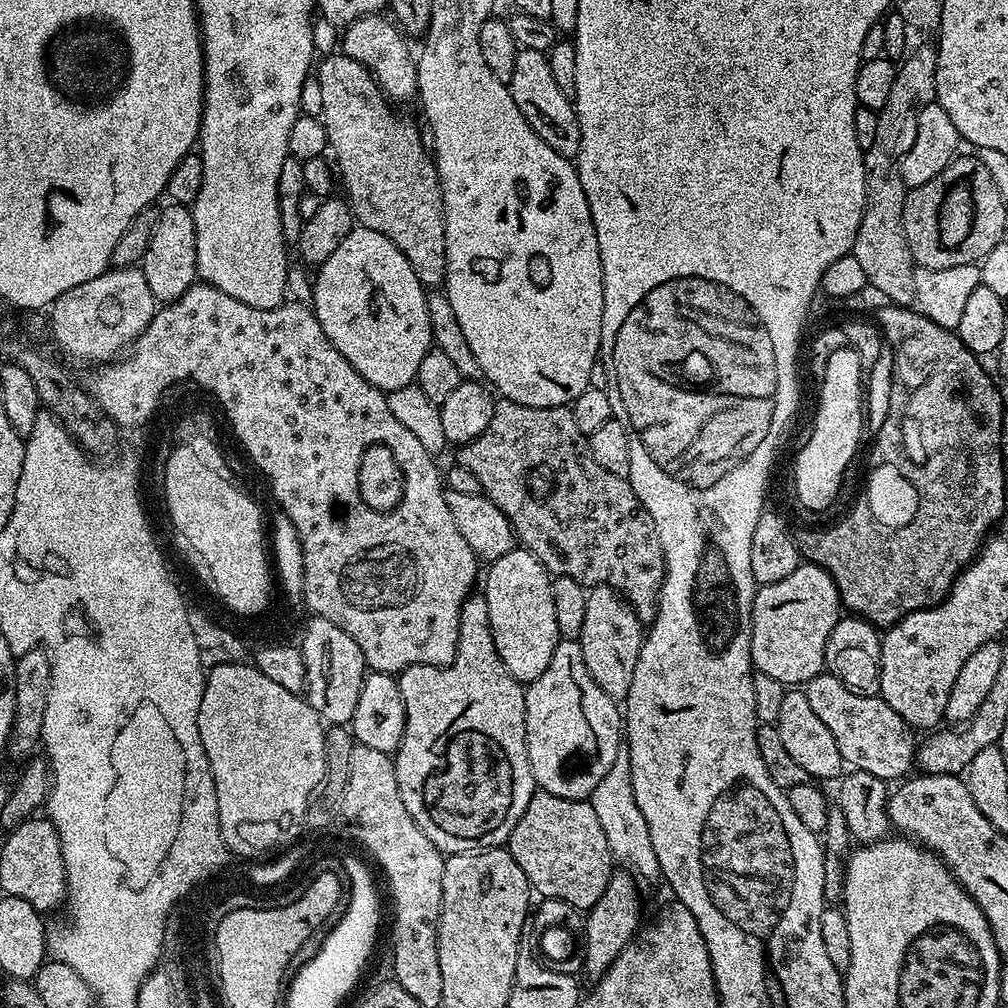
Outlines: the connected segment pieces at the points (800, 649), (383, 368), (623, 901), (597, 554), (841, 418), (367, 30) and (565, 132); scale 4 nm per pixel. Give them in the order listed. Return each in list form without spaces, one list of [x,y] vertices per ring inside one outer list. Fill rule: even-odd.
[[[801,562],[794,574],[786,574],[782,582],[762,584],[756,589],[752,611],[752,667],[759,675],[769,676],[785,686],[803,686],[810,678],[825,671],[824,655],[830,630],[840,621],[840,595],[826,570],[816,564]]]
[[[392,252],[392,260],[396,264],[384,264],[380,280],[368,284],[356,272],[360,264],[352,264],[352,280],[336,280],[336,288],[328,280],[314,280],[312,285],[312,304],[326,338],[370,386],[385,394],[413,383],[418,365],[433,347],[426,289],[403,254]]]
[[[627,870],[613,871],[606,890],[602,890],[602,898],[594,907],[587,909],[584,922],[584,967],[583,975],[588,975],[595,982],[604,975],[604,971],[616,961],[622,949],[633,943],[640,920],[640,900],[636,897],[636,884],[631,872]]]
[[[497,399],[490,426],[469,444],[459,445],[458,463],[466,466],[478,478],[481,493],[510,522],[515,539],[542,562],[553,577],[569,576],[589,585],[607,584],[616,589],[635,610],[641,621],[651,621],[656,615],[660,585],[664,583],[664,551],[656,533],[652,516],[634,494],[632,484],[623,476],[602,470],[588,449],[588,437],[574,423],[571,407],[531,408],[512,400]],[[535,468],[552,472],[552,493],[545,500],[535,500],[528,489],[528,475]]]
[[[843,348],[842,350],[834,350],[834,354],[830,354],[830,362],[826,362],[826,370],[819,377],[820,380],[820,401],[816,404],[816,421],[812,424],[812,433],[808,436],[808,441],[800,448],[800,453],[796,456],[796,496],[800,499],[798,502],[800,508],[805,508],[812,512],[824,512],[835,500],[835,496],[839,492],[839,487],[842,486],[844,471],[853,467],[852,459],[856,456],[856,451],[860,448],[860,431],[864,428],[864,384],[866,378],[862,374],[862,366],[858,366],[858,354],[854,354],[852,348]]]
[[[383,15],[363,16],[358,18],[342,32],[343,55],[354,58],[366,66],[380,84],[389,101],[408,100],[417,95],[416,65],[414,56],[408,53],[409,41],[402,35],[401,29],[391,19],[383,20]]]
[[[521,47],[514,58],[514,74],[507,81],[509,92],[512,93],[518,110],[530,122],[532,129],[551,146],[558,154],[575,158],[580,153],[582,130],[576,117],[576,105],[554,82],[554,74],[550,74],[550,62],[545,53]]]

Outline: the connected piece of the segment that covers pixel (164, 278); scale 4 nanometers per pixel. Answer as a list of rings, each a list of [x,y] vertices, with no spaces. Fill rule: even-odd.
[[[173,202],[166,204],[164,209],[161,207],[156,213],[154,234],[150,234],[150,246],[146,246],[146,254],[142,261],[146,283],[150,285],[157,302],[177,300],[198,280],[192,209]]]

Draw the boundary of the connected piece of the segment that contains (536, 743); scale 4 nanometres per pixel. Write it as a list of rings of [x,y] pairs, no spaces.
[[[561,639],[558,642],[554,655],[550,657],[550,666],[546,666],[546,670],[542,670],[542,674],[538,674],[538,678],[527,681],[524,697],[526,698],[526,750],[537,789],[567,800],[588,800],[594,786],[598,786],[598,782],[602,782],[602,778],[606,778],[606,770],[610,770],[610,766],[614,764],[614,758],[622,750],[622,712],[617,701],[612,700],[610,694],[606,694],[606,690],[602,690],[602,686],[598,686],[598,682],[594,682],[594,678],[590,678],[590,670],[586,670],[586,661],[582,658],[579,639]]]

